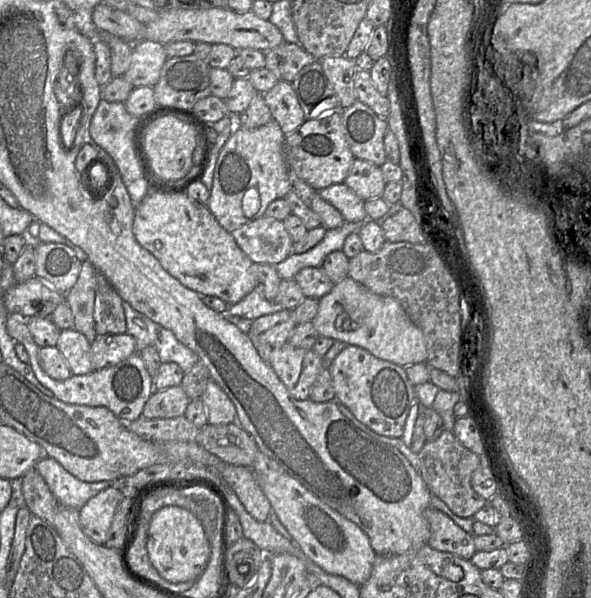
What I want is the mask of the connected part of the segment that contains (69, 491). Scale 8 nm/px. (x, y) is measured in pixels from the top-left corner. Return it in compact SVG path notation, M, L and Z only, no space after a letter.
M44 456L36 463L36 470L60 505L81 509L92 497L112 486L109 480L85 482L68 472L57 460Z

